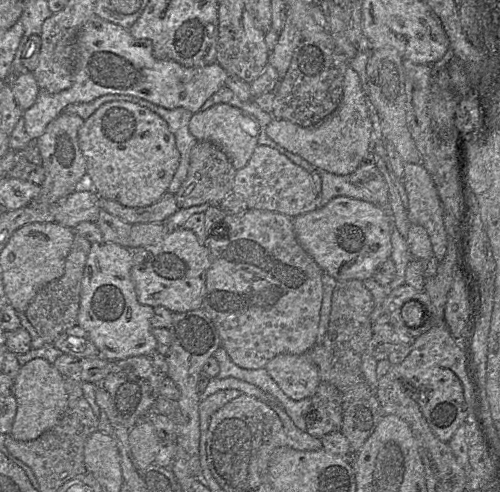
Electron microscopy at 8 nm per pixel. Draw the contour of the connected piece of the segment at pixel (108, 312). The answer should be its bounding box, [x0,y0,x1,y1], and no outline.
[77,242,157,361]

